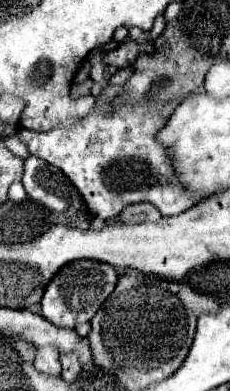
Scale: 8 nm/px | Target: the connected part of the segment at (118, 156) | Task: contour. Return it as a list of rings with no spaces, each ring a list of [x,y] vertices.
[[[113,105],[99,107],[71,129],[19,129],[17,135],[27,145],[31,155],[59,167],[71,179],[71,183],[81,191],[87,207],[97,217],[111,219],[119,215],[125,205],[141,201],[153,203],[161,215],[167,217],[187,211],[201,199],[183,191],[171,169],[171,159],[167,157],[165,147],[155,139],[165,121],[167,119],[155,109]]]

